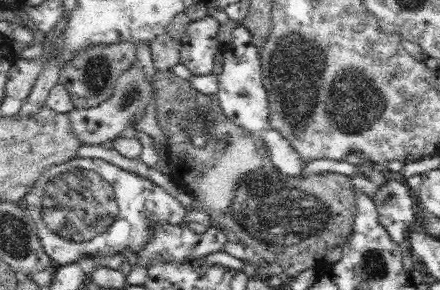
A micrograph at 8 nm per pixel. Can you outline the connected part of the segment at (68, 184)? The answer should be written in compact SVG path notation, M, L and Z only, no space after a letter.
M74 158L48 168L24 197L34 220L44 251L57 266L72 264L82 256L114 256L124 248L142 250L154 235L153 223L179 226L184 224L186 208L163 187L137 173L126 171L100 158Z

